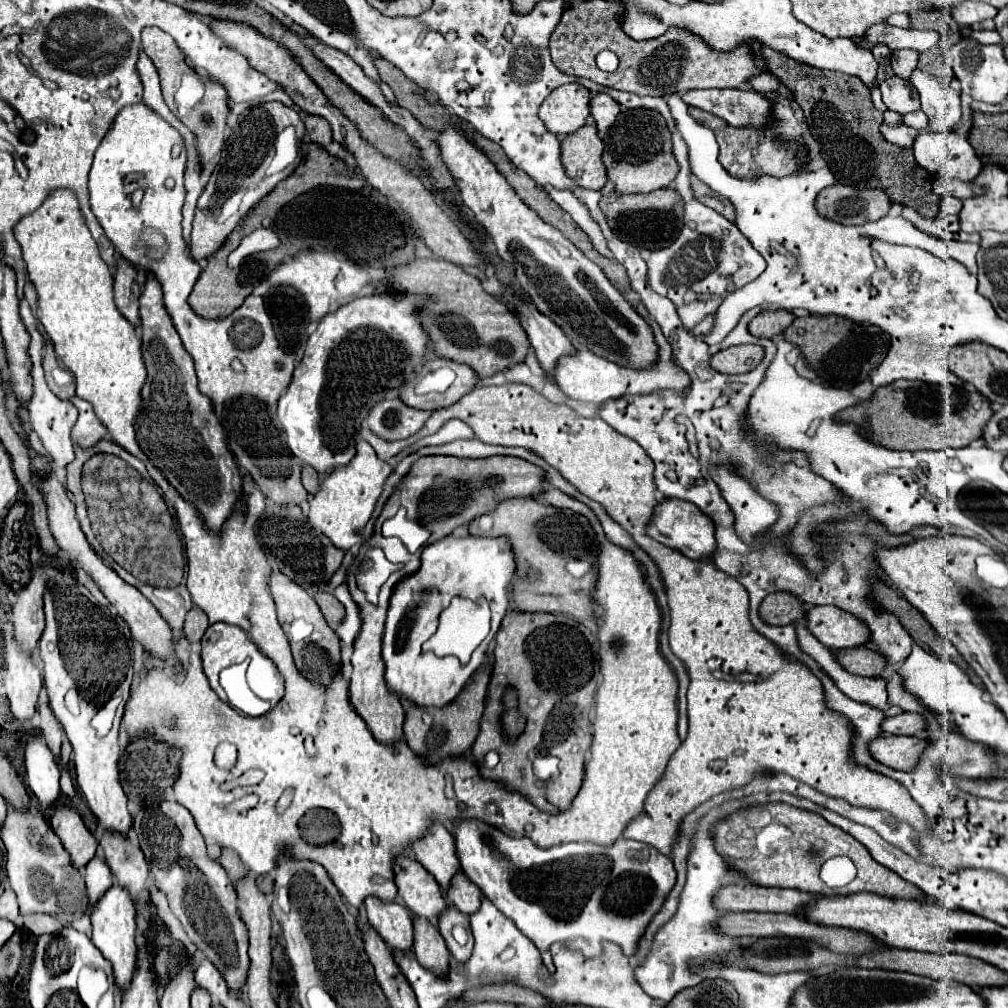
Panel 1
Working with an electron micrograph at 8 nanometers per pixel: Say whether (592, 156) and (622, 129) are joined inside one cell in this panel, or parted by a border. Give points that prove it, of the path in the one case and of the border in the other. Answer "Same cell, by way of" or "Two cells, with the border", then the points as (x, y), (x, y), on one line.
Two cells, with the border (603, 140), (603, 142), (605, 143), (605, 147), (602, 155), (602, 161), (604, 162), (606, 168), (606, 175), (608, 176), (609, 180)

